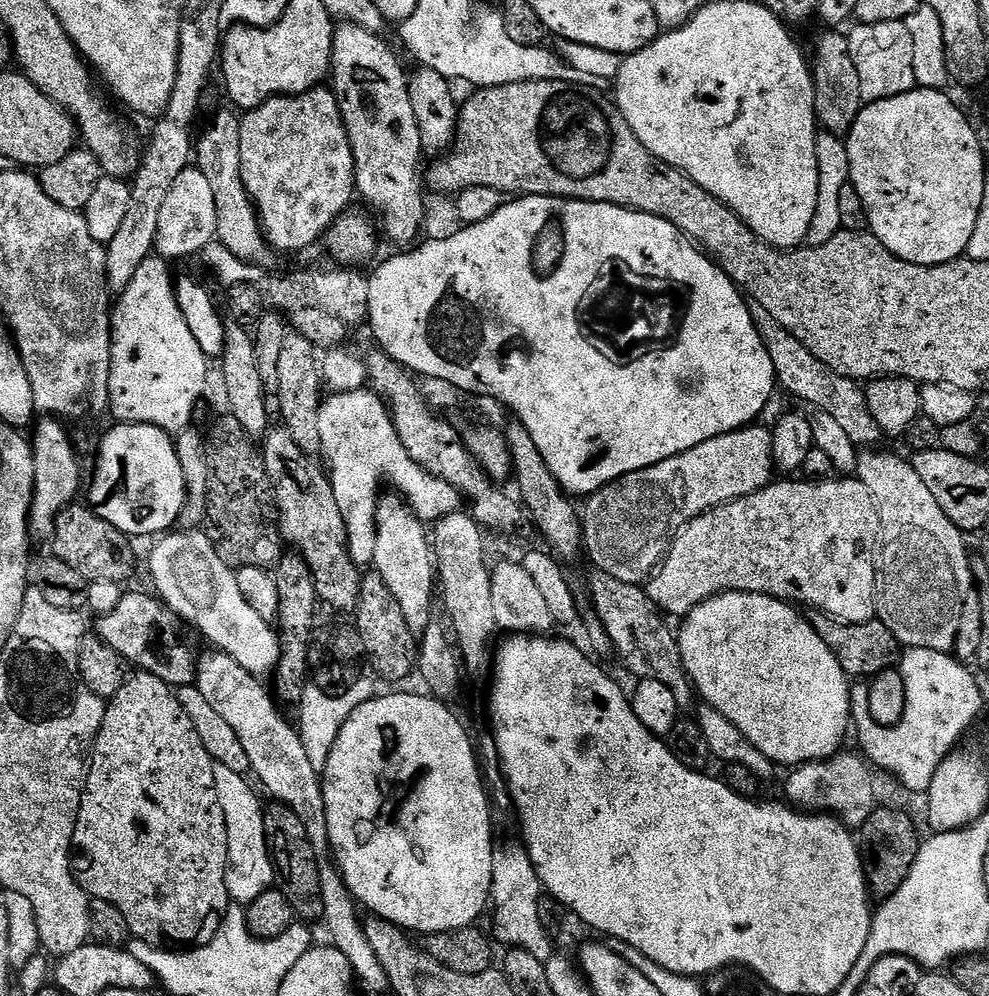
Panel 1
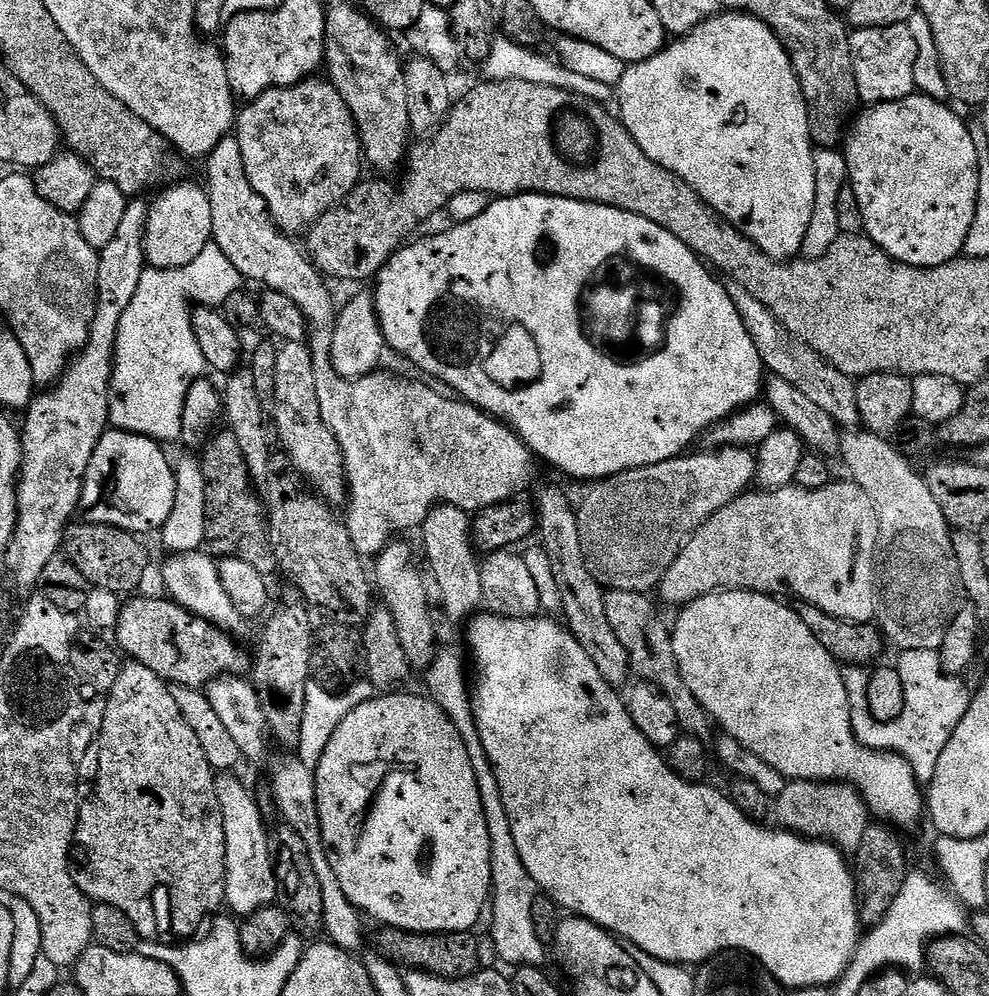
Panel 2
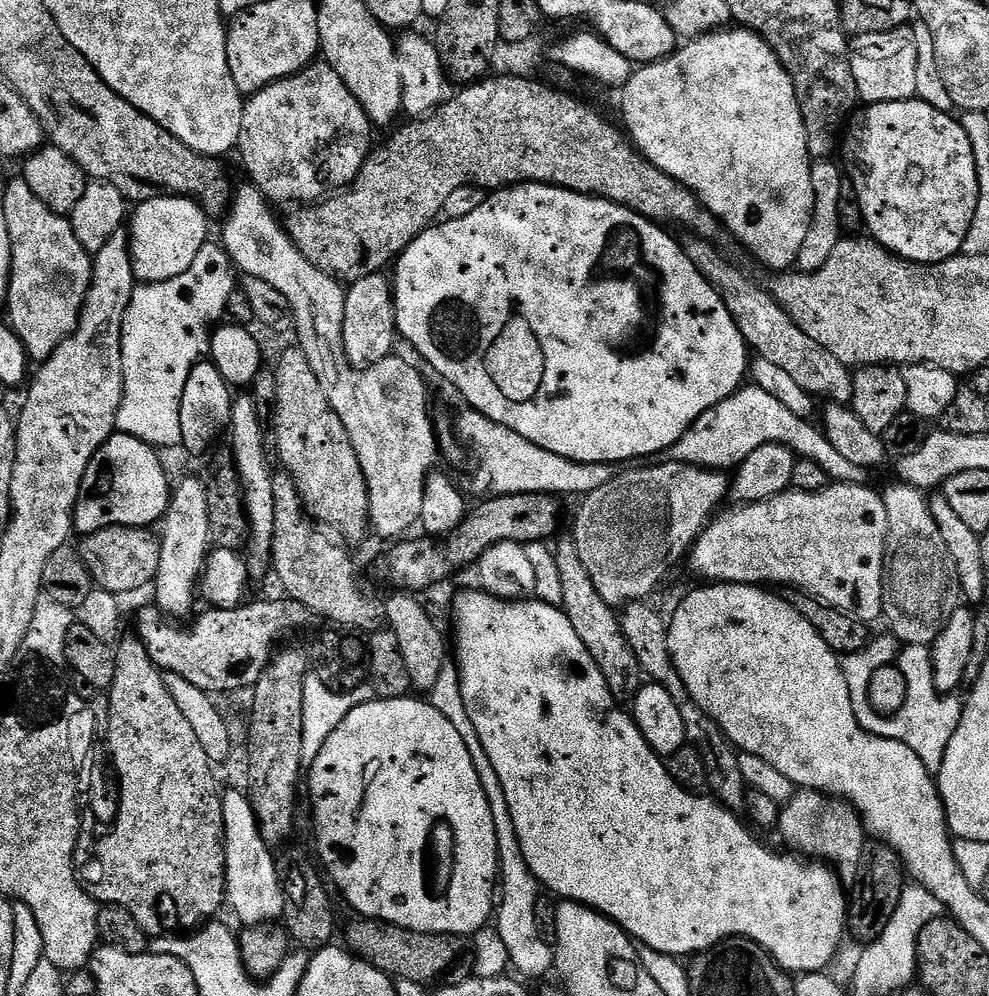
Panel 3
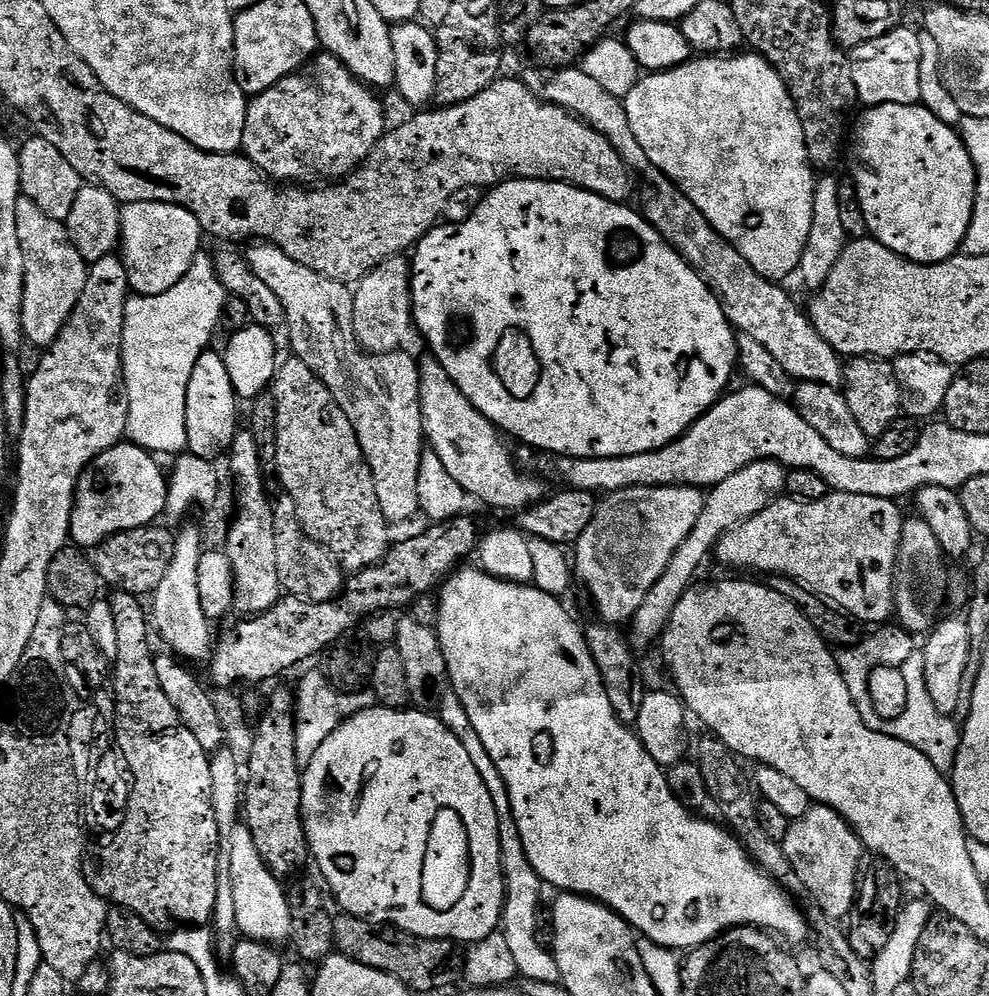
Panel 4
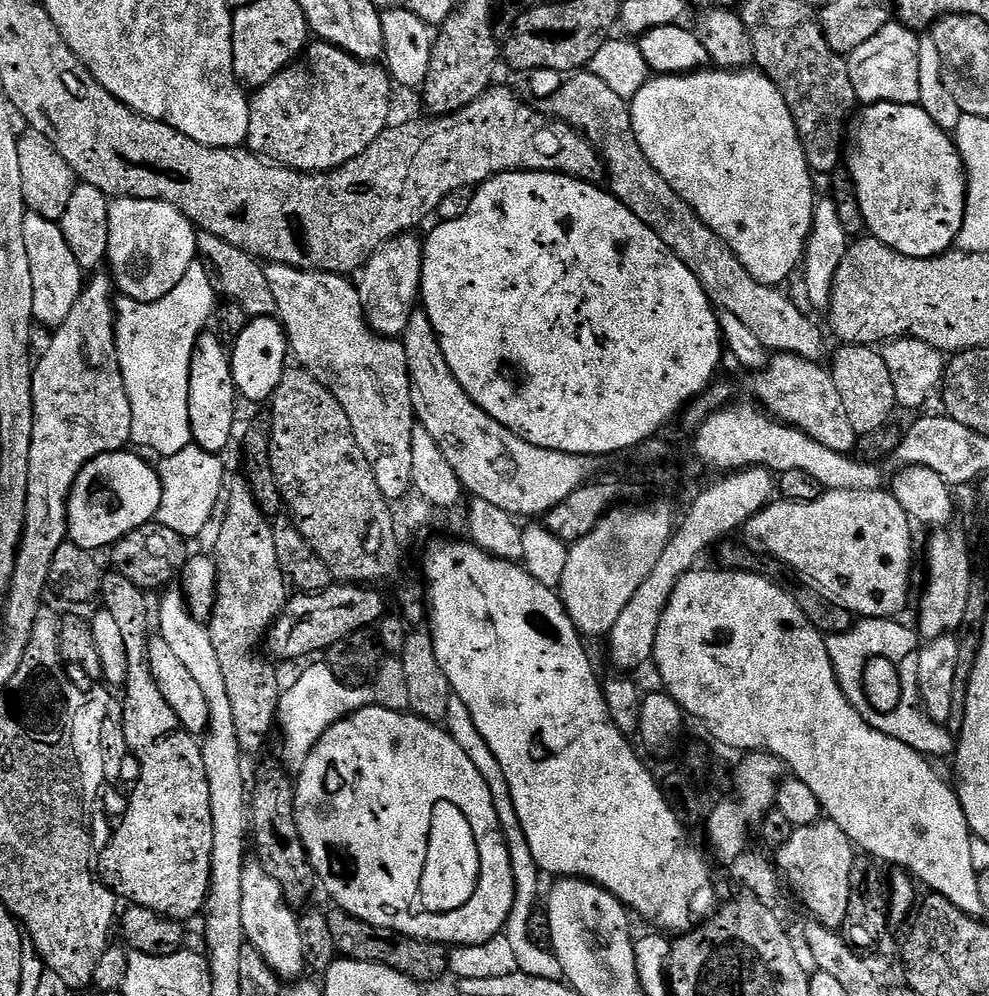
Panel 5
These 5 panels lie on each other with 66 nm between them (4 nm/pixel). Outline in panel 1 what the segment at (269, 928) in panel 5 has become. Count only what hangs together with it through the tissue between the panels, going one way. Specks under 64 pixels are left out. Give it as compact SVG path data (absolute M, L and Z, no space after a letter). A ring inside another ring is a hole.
M214 764L218 802L224 811L226 834L228 835L228 869L226 870L226 890L229 901L250 905L254 898L269 891L277 879L272 853L268 850L268 839L264 829L265 805L256 797L257 789L244 781L241 773L229 770L221 764Z

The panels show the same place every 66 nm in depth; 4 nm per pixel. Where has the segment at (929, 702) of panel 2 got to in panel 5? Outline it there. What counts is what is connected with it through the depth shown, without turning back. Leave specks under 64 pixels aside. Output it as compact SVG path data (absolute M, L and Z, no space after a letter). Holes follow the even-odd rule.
M863 617L855 621L848 631L825 637L827 654L830 656L831 665L834 666L835 678L838 680L839 689L850 706L857 710L862 720L874 730L882 730L890 738L898 738L898 742L906 742L915 752L923 756L951 757L954 752L954 736L943 724L935 724L924 712L924 705L920 702L918 690L918 662L919 655L914 654L919 647L920 638L917 631L891 617ZM912 653L912 656L909 656ZM876 657L886 658L900 668L902 678L902 702L890 714L882 714L874 710L874 706L866 699L864 676L865 667L869 661ZM904 661L904 664L903 664Z

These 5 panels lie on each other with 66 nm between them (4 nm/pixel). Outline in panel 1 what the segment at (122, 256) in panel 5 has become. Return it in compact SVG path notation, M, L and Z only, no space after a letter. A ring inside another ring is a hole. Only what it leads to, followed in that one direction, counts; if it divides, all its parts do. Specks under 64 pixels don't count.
M189 166L174 178L170 194L162 205L162 214L158 214L158 234L155 251L169 262L184 260L187 256L196 256L205 251L216 240L218 210L214 206L214 194L206 174L195 166Z

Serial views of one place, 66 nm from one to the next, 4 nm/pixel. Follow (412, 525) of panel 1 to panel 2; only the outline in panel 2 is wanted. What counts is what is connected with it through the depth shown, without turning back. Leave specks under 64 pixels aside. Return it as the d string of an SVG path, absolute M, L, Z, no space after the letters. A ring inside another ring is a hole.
M392 542L375 557L374 588L382 599L383 607L394 618L394 626L398 626L398 638L402 641L402 650L406 650L406 658L413 669L426 670L434 662L438 651L436 644L436 624L432 621L432 608L428 605L428 588L416 569L416 560L412 557L412 548L408 544Z

